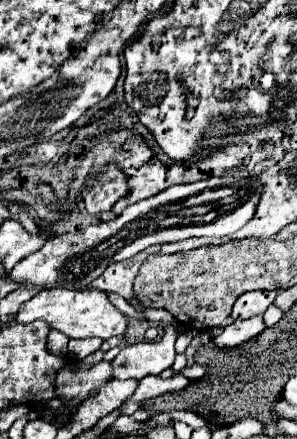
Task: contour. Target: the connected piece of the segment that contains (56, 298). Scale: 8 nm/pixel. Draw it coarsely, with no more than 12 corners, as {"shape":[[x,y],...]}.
{"shape":[[52,288],[24,302],[16,322],[46,320],[68,338],[126,332],[102,290]]}

